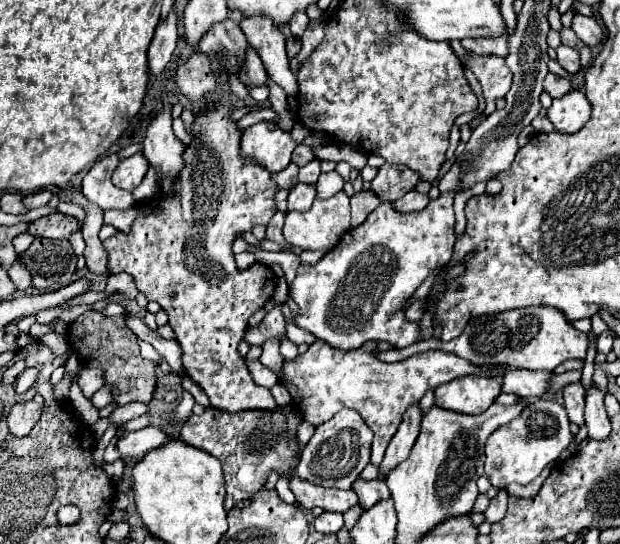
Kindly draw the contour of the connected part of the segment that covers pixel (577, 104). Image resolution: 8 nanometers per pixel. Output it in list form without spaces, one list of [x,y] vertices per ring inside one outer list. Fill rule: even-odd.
[[[569,91],[559,99],[553,99],[551,109],[547,111],[549,121],[555,125],[557,131],[561,133],[577,133],[589,119],[591,115],[591,105],[589,99],[585,97],[583,91]]]

